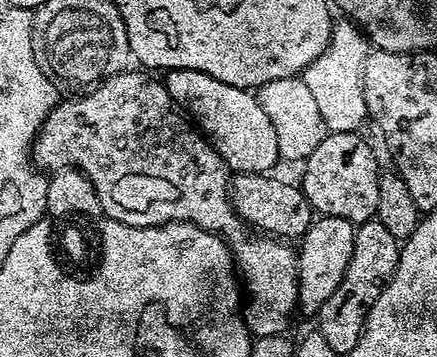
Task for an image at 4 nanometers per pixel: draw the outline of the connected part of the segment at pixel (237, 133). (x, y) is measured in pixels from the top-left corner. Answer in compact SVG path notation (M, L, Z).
M168 70L165 85L171 101L223 157L228 171L235 174L266 174L274 171L275 165L280 165L273 124L269 124L269 116L265 116L258 97L250 89L213 80L213 76L196 70Z

